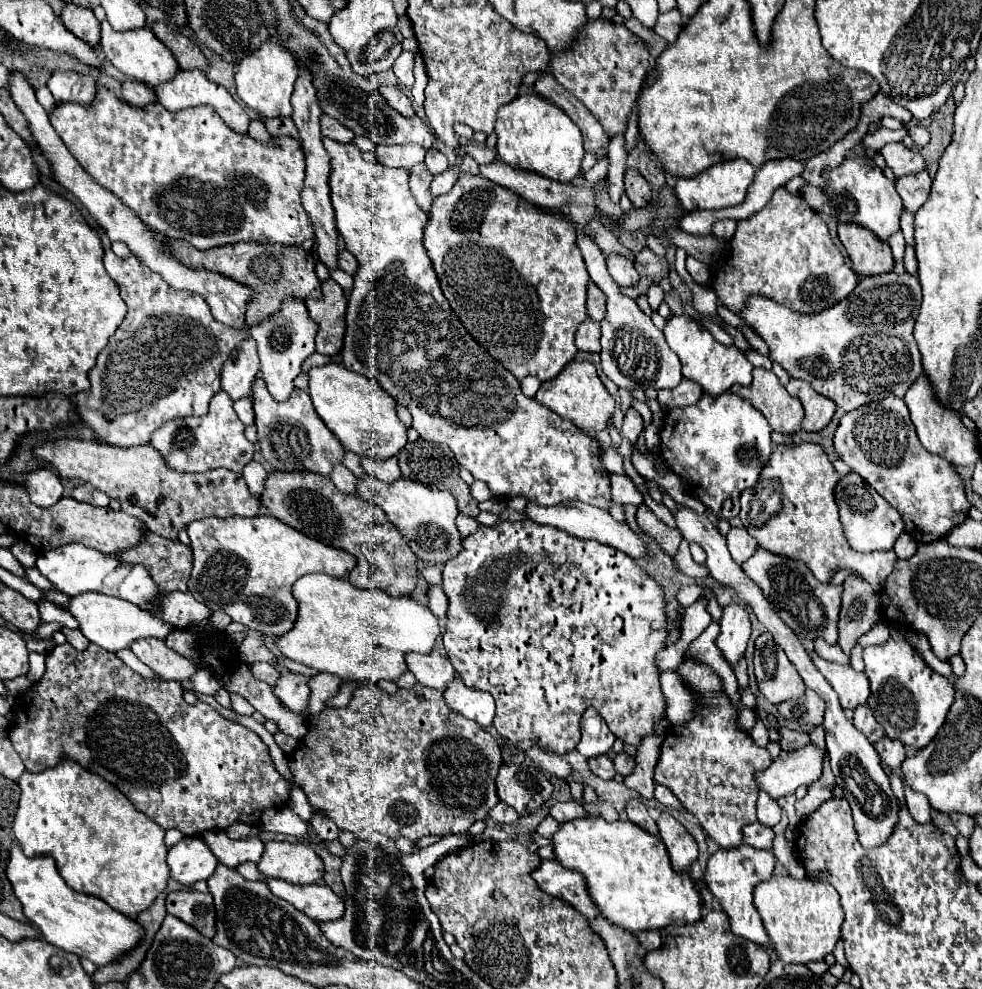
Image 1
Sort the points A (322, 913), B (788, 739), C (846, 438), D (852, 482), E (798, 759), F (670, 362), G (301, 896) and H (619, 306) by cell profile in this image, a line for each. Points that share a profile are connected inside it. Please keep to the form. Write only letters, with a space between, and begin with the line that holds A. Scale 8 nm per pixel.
A G
B
C
D
E
F H

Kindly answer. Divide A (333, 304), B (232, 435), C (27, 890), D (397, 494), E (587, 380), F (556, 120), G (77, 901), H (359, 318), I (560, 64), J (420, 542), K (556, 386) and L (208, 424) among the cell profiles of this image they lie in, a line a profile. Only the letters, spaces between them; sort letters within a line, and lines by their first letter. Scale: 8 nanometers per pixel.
A
B L
C G
D J
E K
F
H
I

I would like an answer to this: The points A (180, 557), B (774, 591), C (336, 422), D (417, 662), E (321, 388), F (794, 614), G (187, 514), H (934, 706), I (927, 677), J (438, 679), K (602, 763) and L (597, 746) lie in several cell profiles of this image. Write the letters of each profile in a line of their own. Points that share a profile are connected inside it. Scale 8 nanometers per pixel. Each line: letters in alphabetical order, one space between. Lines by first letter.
A
B F
C E
D J
G
H I
K
L

